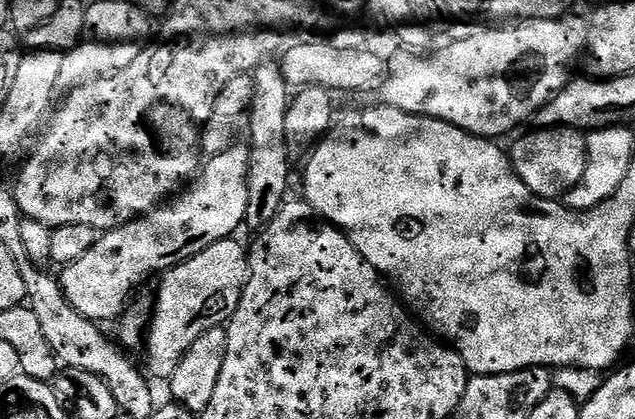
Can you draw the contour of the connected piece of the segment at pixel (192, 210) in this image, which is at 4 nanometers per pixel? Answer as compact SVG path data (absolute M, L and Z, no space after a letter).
M236 142L225 154L210 157L202 165L201 171L195 179L190 181L174 198L168 199L159 207L148 212L145 216L138 216L128 224L120 224L118 228L104 231L90 250L81 254L77 262L66 265L63 273L58 273L57 279L65 298L85 318L96 322L103 320L118 321L125 311L127 299L135 292L135 287L146 278L150 272L162 274L169 268L175 267L183 261L201 254L209 246L222 240L230 240L236 235L235 231L244 227L249 206L247 191L247 171L249 170L249 148L246 143Z

